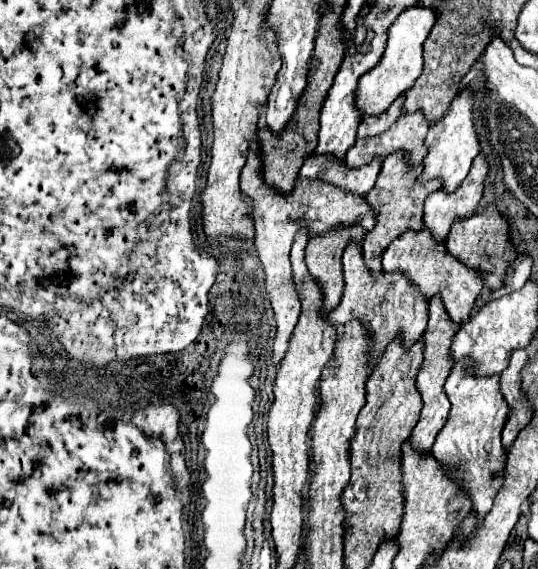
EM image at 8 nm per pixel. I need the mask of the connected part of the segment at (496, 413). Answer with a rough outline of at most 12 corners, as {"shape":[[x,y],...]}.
{"shape":[[452,370],[430,452],[480,526],[502,486],[498,376]]}

